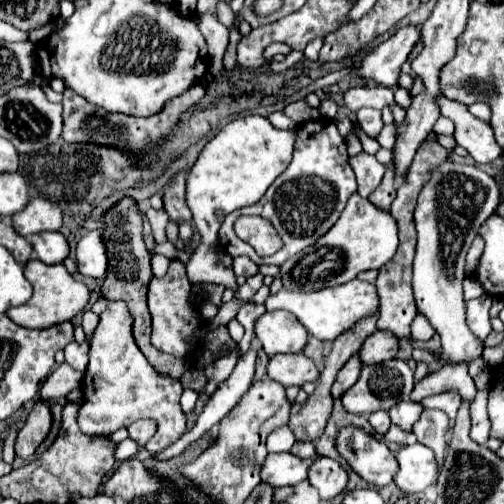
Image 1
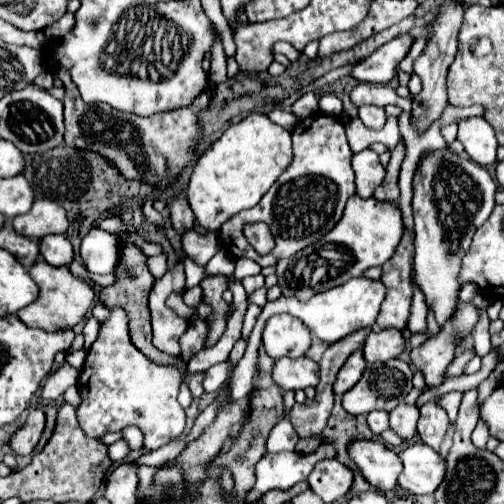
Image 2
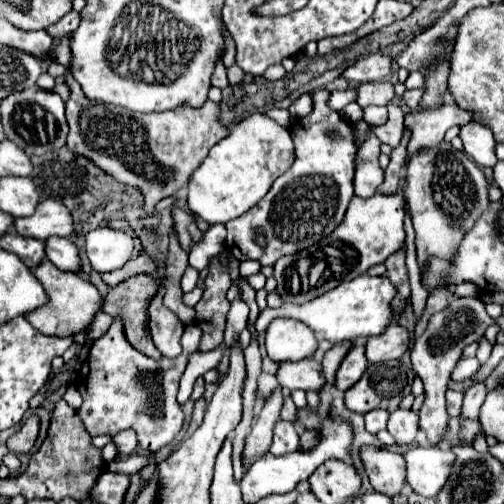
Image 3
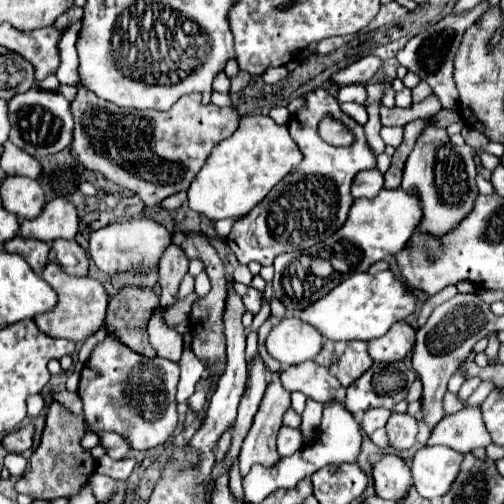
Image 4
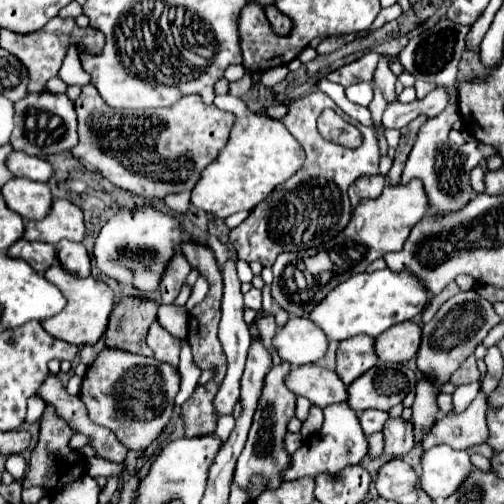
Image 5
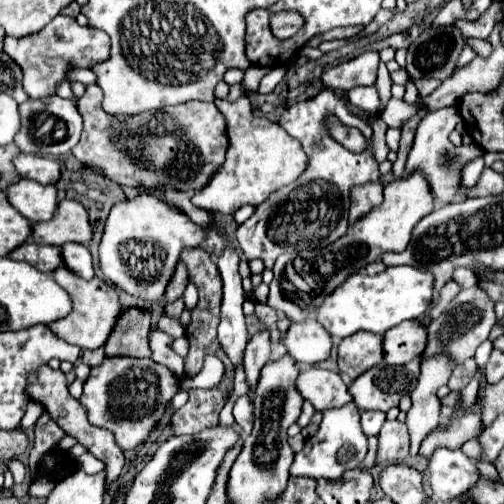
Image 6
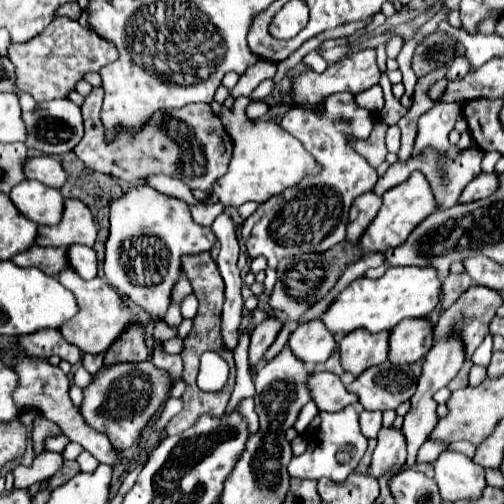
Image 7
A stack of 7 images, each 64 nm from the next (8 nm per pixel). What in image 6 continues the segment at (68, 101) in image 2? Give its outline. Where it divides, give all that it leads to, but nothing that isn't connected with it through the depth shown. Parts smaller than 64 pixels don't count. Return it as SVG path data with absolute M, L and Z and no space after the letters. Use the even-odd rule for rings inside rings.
M92 84L86 86L86 92L82 98L78 98L78 110L84 118L84 130L78 146L72 150L72 154L84 164L90 166L104 176L108 176L112 182L120 186L130 188L146 188L156 192L166 190L200 190L208 178L222 166L224 152L228 148L228 134L226 134L226 120L222 112L214 104L206 104L200 100L190 100L178 106L168 106L156 112L144 112L138 116L108 116L108 112L102 110L102 90Z

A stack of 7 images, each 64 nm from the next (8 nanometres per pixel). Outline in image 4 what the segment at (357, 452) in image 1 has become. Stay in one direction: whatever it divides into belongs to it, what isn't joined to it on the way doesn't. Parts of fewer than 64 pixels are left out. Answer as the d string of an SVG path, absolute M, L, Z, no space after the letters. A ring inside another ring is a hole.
M384 454L372 464L372 478L380 498L400 500L406 496L410 486L410 468L398 454Z

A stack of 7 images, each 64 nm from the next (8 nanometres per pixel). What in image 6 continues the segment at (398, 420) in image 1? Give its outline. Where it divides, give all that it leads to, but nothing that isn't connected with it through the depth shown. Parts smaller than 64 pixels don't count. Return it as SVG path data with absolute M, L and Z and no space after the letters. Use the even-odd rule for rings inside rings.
M398 420L384 422L384 428L378 434L378 460L376 462L402 462L408 458L410 440L406 424Z

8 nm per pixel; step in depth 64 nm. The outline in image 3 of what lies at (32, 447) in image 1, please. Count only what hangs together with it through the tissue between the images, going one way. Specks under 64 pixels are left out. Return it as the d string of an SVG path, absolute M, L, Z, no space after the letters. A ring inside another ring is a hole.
M34 414L34 416L30 416L22 424L22 428L14 436L8 438L8 442L6 442L8 450L14 452L14 454L30 452L32 446L34 446L34 442L36 442L36 438L38 438L38 430L40 430L40 418Z

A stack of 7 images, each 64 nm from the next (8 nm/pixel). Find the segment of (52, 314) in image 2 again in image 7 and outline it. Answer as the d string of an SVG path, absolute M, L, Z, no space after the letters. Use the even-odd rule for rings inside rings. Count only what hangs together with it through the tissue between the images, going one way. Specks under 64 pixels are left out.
M66 268L64 272L60 272L58 280L60 280L60 284L64 284L64 288L68 288L76 296L76 302L78 302L78 314L72 320L68 320L68 324L64 324L64 328L60 328L64 340L68 340L70 344L78 346L82 352L88 352L88 354L106 352L106 348L132 322L132 314L124 306L120 294L102 278L94 278L88 282L82 280L72 268Z

